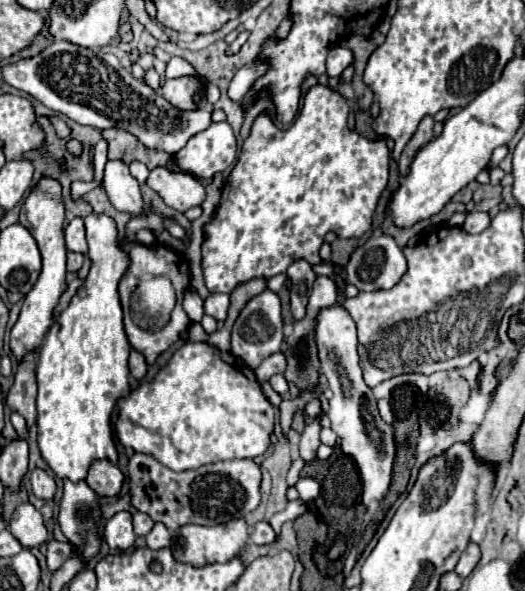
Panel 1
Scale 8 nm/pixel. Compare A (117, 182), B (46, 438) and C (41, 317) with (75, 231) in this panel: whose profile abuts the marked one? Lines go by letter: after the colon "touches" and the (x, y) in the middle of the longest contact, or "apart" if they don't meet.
A: apart
B: touches (85, 235)
C: touches (64, 237)

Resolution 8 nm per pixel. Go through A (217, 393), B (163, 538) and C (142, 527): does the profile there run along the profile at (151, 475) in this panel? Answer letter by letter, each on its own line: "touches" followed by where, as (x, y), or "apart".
A: touches (187, 469)
B: touches (164, 525)
C: touches (147, 515)

